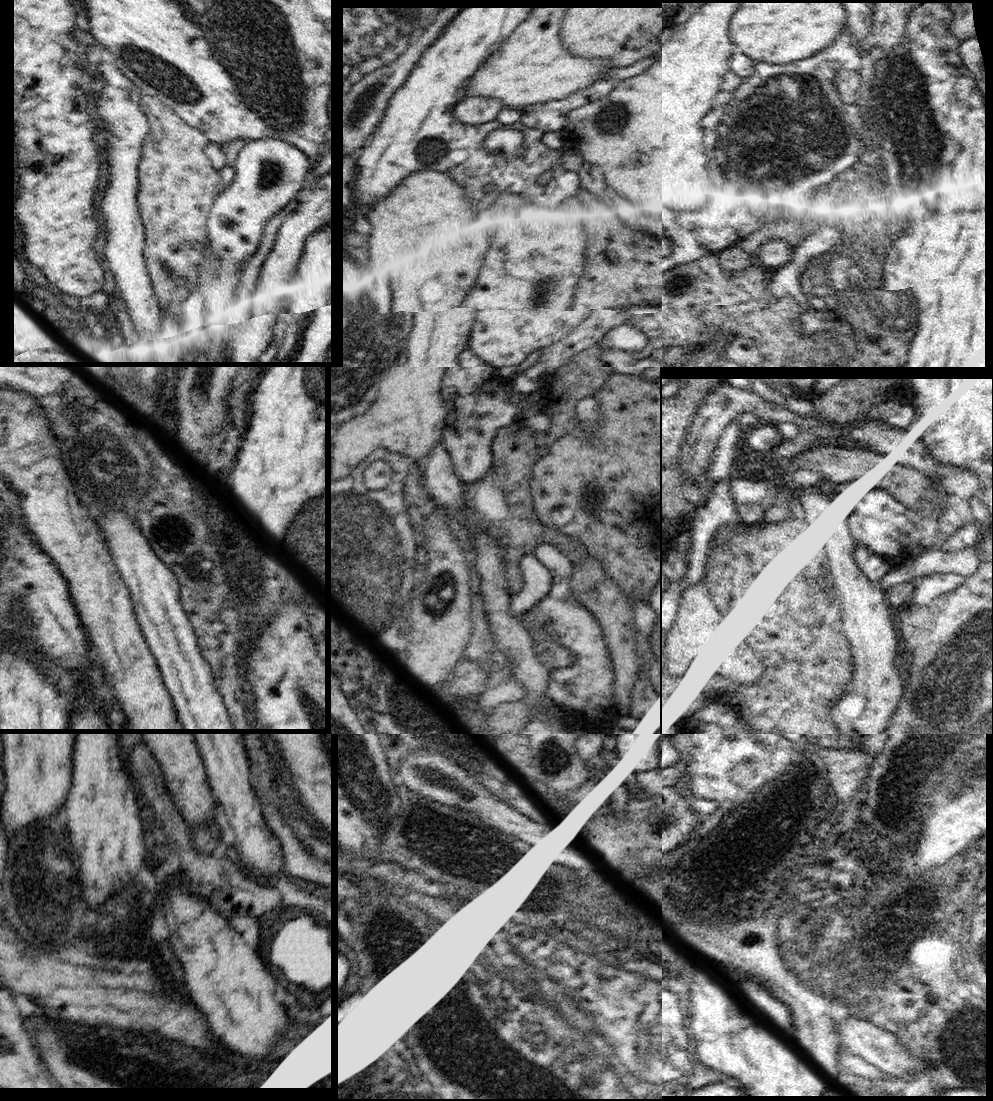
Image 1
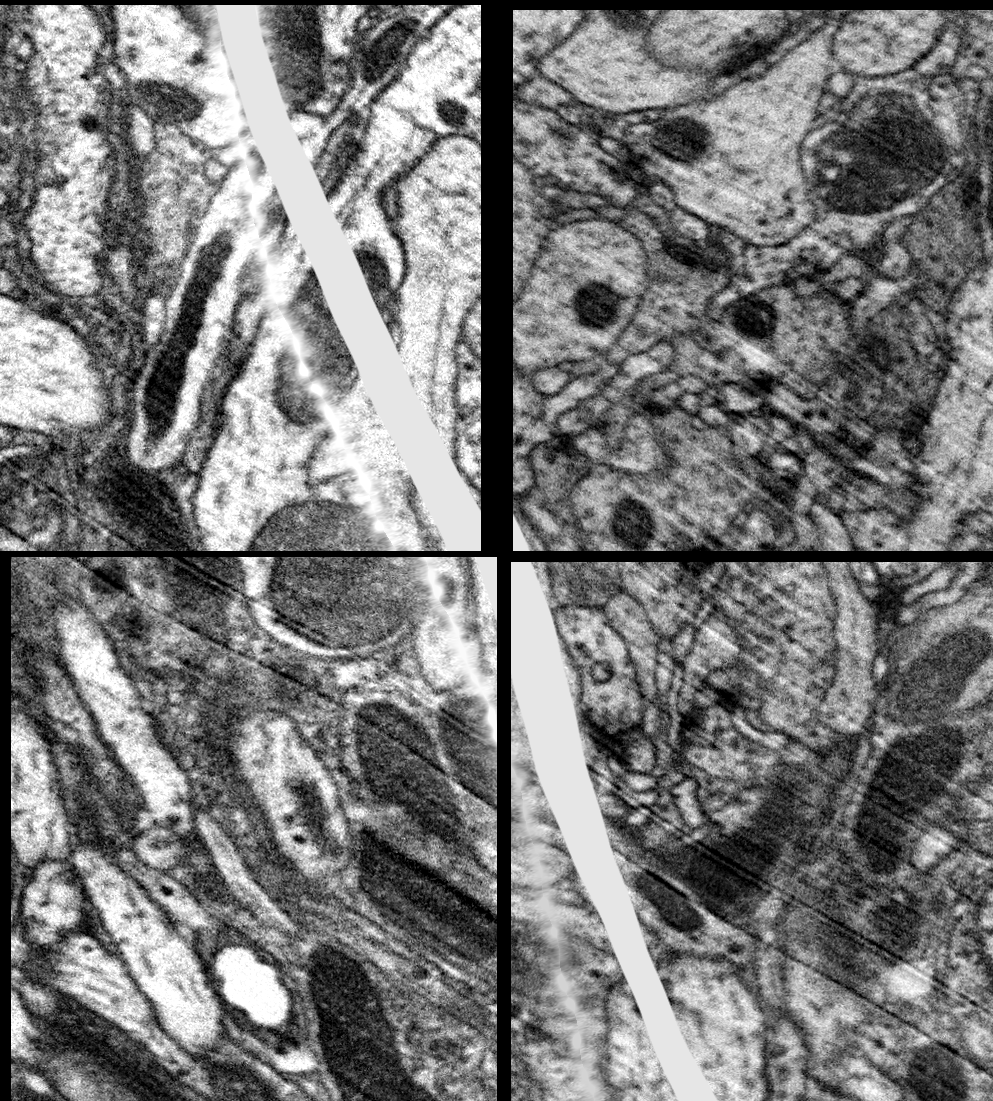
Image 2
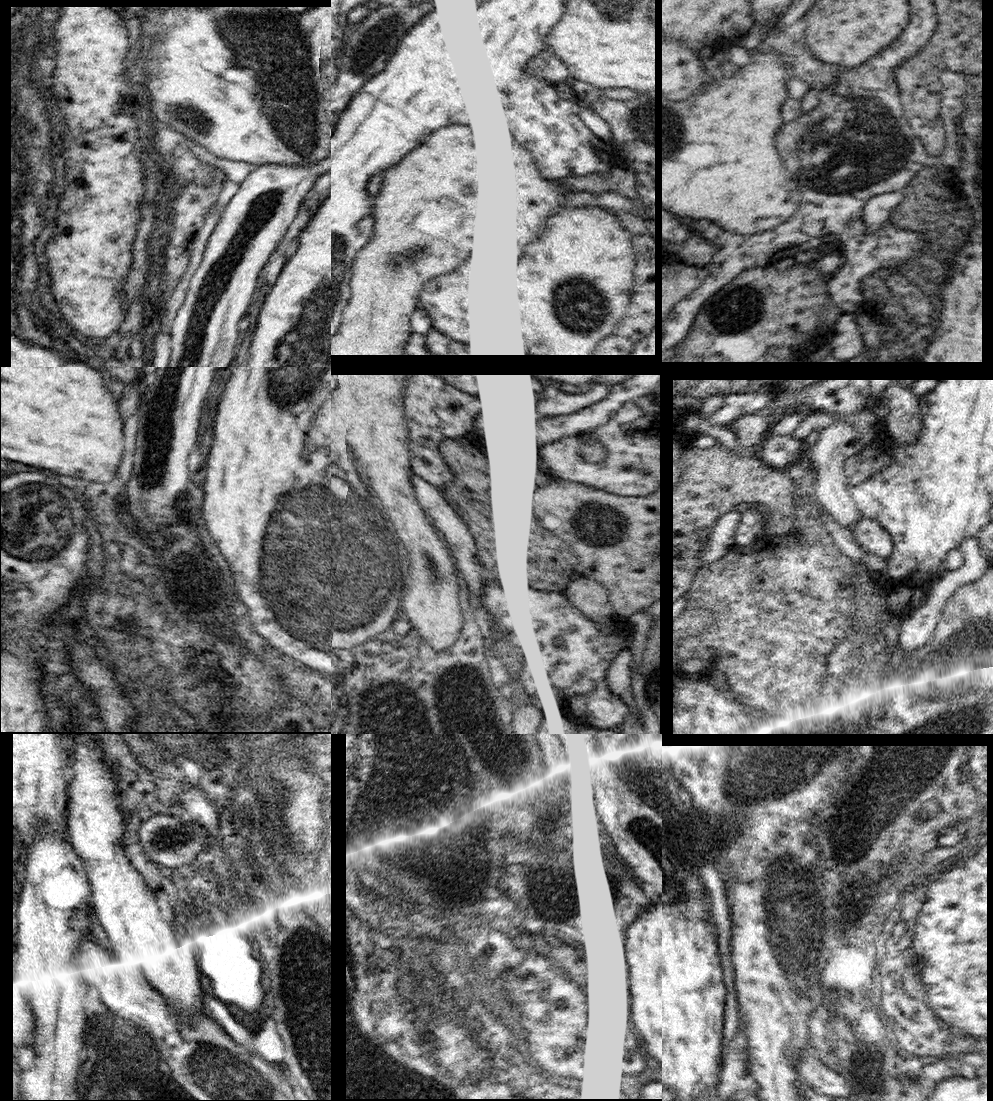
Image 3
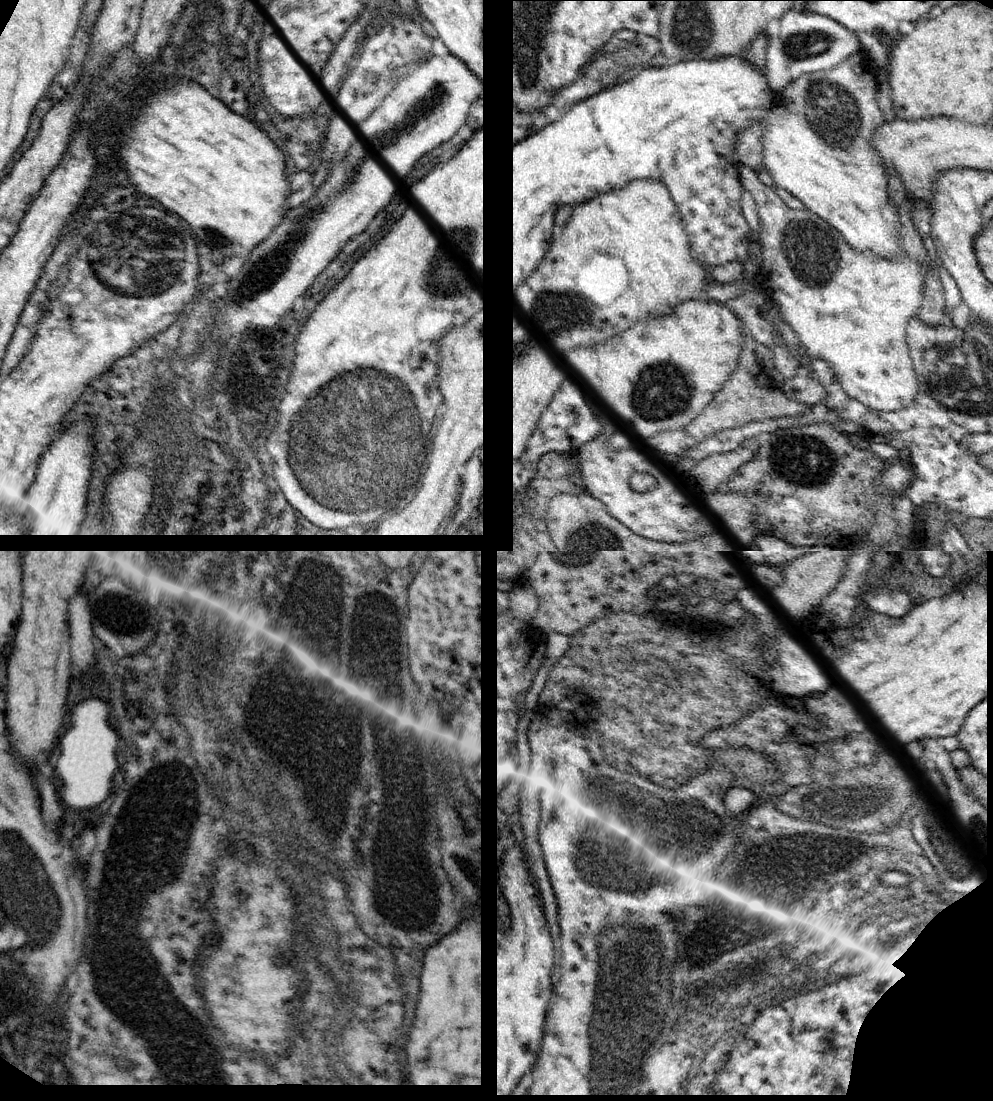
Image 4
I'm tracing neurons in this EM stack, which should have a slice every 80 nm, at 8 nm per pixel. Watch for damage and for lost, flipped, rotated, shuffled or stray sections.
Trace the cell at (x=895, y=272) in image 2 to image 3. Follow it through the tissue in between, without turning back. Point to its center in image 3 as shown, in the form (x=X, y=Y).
(x=879, y=209)

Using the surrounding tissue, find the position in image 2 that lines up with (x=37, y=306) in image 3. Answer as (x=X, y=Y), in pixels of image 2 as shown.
(x=25, y=269)

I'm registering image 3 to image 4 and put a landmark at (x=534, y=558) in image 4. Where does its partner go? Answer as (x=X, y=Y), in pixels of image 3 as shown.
(x=574, y=553)

